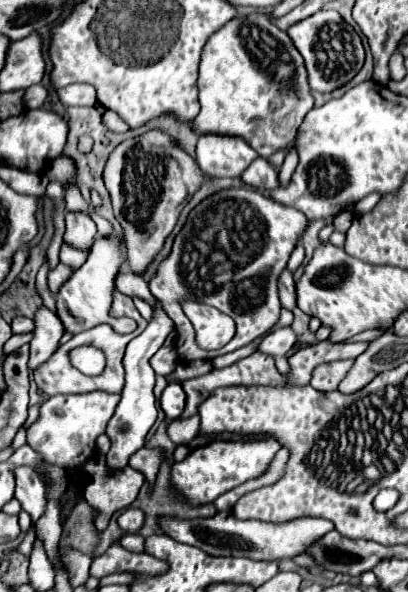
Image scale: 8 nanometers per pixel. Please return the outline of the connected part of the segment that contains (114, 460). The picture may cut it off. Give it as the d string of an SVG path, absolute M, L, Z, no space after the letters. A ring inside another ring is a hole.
M156 300L154 308L152 308L152 320L148 322L146 330L142 334L138 334L134 340L130 340L128 348L126 348L126 356L124 356L124 368L126 368L126 384L122 390L122 400L114 412L114 416L108 422L108 438L112 442L110 452L106 454L108 466L110 468L124 468L130 460L130 456L140 450L144 446L146 434L152 428L154 420L156 420L156 396L154 396L154 386L156 386L156 372L150 366L150 358L156 354L156 350L162 346L162 342L166 340L166 336L172 332L174 324L170 322L168 314L162 310L162 304Z

